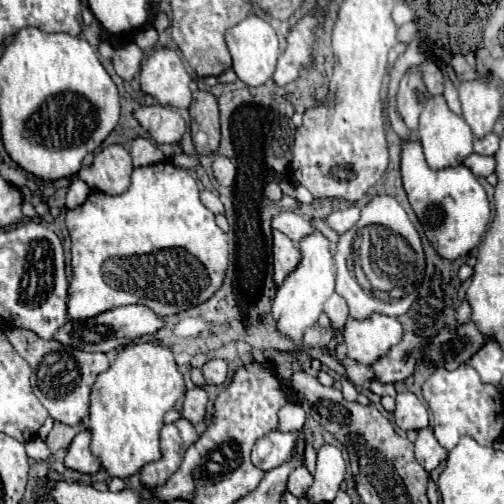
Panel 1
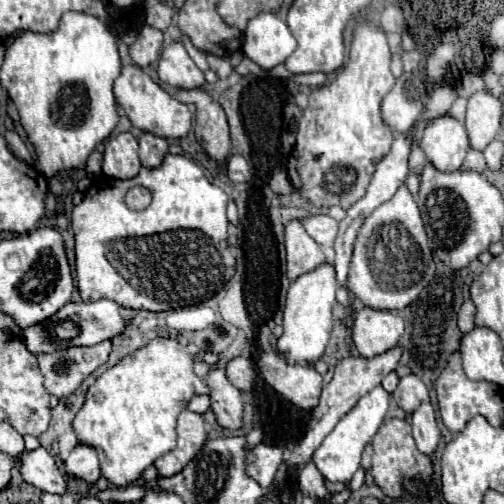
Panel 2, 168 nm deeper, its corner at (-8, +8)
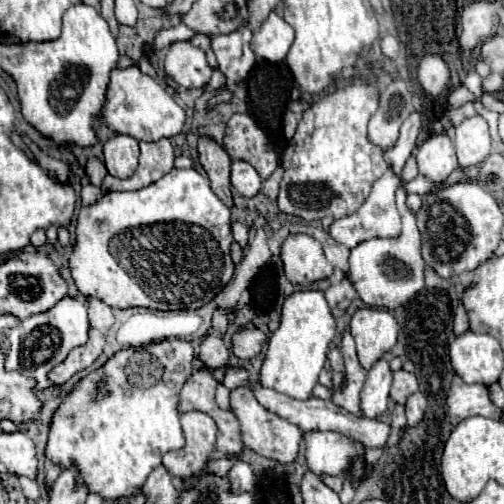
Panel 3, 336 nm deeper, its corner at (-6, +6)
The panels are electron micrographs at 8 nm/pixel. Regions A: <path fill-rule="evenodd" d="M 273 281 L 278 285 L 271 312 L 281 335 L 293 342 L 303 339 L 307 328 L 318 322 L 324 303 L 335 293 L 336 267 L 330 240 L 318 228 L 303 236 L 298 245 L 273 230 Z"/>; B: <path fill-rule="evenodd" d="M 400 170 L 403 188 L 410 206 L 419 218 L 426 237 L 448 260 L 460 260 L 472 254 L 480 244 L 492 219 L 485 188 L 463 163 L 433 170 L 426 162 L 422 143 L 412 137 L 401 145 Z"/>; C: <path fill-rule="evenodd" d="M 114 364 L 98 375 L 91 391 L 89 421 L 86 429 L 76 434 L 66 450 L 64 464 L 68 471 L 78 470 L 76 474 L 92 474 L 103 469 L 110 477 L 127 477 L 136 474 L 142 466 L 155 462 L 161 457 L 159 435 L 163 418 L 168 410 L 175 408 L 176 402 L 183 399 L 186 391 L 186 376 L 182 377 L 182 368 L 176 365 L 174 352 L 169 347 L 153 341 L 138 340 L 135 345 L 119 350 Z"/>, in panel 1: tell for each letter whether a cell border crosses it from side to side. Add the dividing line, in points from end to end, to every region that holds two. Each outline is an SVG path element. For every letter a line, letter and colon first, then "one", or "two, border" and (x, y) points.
A: two, border (297, 245), (300, 254), (299, 261), (278, 286)
B: one
C: two, border (86, 428), (91, 432), (90, 449), (100, 460), (101, 468)

